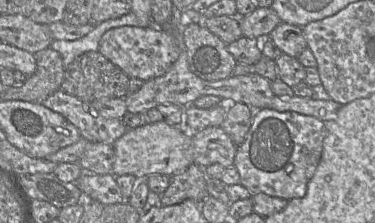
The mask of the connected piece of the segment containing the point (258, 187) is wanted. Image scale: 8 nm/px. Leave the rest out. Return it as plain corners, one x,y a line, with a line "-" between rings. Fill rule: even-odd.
270,108
254,111
251,127
244,142
237,148
234,160
234,166
240,175
240,184
252,195
265,193
287,201
302,198
306,194
307,185
322,155
323,140
326,135
324,122
316,117
294,111
280,112

